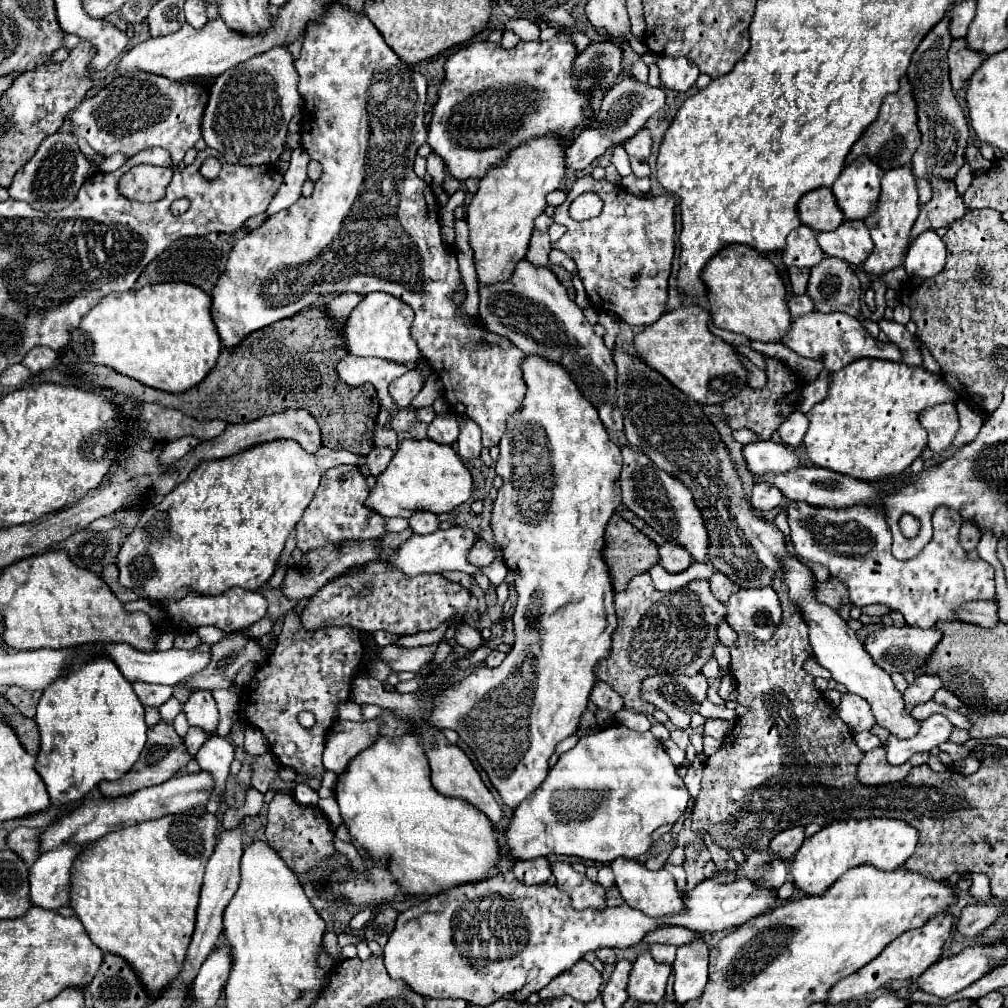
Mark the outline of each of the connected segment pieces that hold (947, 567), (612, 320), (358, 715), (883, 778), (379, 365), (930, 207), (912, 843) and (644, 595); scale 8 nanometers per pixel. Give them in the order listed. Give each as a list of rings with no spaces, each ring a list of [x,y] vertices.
[[[796,503],[796,505],[788,507],[788,523],[792,529],[792,543],[794,543],[796,553],[808,561],[826,565],[830,569],[830,575],[844,579],[852,605],[864,607],[864,605],[872,605],[872,603],[884,603],[884,605],[892,607],[894,611],[902,613],[908,625],[922,627],[922,629],[934,627],[936,621],[956,619],[954,609],[960,607],[960,603],[994,599],[992,565],[982,559],[970,559],[968,553],[960,547],[960,539],[958,539],[960,525],[962,525],[960,513],[942,505],[942,507],[934,509],[932,519],[934,519],[934,535],[932,535],[930,543],[920,551],[920,555],[916,555],[916,559],[898,561],[890,553],[892,533],[890,533],[890,527],[886,525],[886,517],[884,517],[882,509],[858,505],[858,507],[832,511],[832,509],[810,507],[806,503]]]
[[[600,313],[598,323],[606,329],[606,335],[604,335],[604,343],[606,343],[606,347],[612,349],[612,347],[614,347],[614,341],[616,341],[616,335],[618,335],[620,317],[614,315],[614,313]]]
[[[348,701],[344,705],[340,705],[338,709],[338,719],[348,719],[348,721],[358,721],[362,723],[364,717],[362,717],[362,707],[354,701]]]
[[[884,745],[868,751],[860,765],[858,765],[858,779],[866,785],[880,785],[880,783],[896,783],[908,775],[914,765],[924,765],[928,753],[916,753],[902,765],[890,765],[886,759]]]
[[[346,355],[338,363],[338,375],[340,375],[340,379],[344,379],[344,383],[348,383],[348,385],[372,383],[374,385],[374,389],[378,391],[381,406],[392,412],[385,423],[386,429],[392,429],[392,421],[399,412],[388,394],[388,385],[396,377],[402,377],[406,371],[408,371],[408,365],[394,363],[394,361],[384,361],[384,359],[376,359],[376,357]]]
[[[930,179],[934,197],[930,203],[920,207],[920,215],[910,231],[910,241],[928,229],[948,227],[952,221],[960,219],[966,213],[966,205],[962,197],[956,193],[954,181],[946,179]]]
[[[870,817],[870,819],[848,819],[836,821],[816,835],[808,837],[792,861],[792,883],[806,895],[822,895],[842,873],[858,865],[872,865],[880,871],[892,871],[902,867],[914,853],[918,835],[914,827],[898,819]]]
[[[646,573],[634,577],[626,591],[614,595],[618,627],[612,633],[608,659],[596,665],[596,677],[604,679],[620,693],[624,707],[638,713],[652,713],[654,707],[640,699],[640,679],[658,673],[696,675],[712,659],[716,625],[726,615],[726,607],[714,599],[706,579],[694,579],[678,591],[656,591]]]

